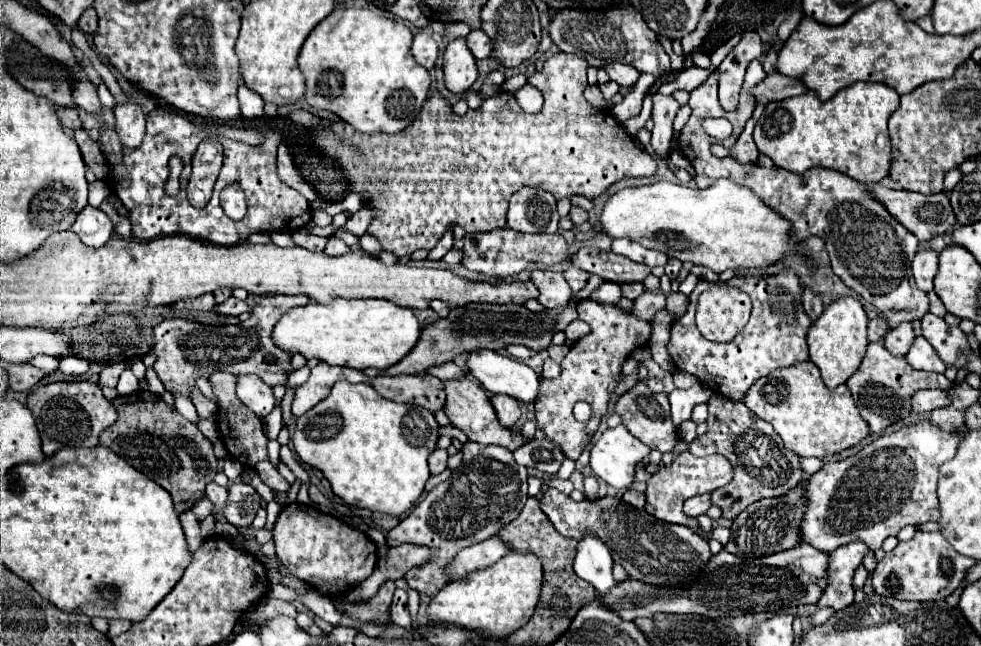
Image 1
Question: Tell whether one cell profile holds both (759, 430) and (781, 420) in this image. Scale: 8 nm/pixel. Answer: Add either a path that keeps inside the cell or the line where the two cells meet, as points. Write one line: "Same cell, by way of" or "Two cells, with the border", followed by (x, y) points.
Two cells, with the border (743, 401), (746, 407), (753, 411), (760, 419), (772, 424), (774, 431), (778, 433), (783, 441), (784, 447), (799, 455), (799, 458)

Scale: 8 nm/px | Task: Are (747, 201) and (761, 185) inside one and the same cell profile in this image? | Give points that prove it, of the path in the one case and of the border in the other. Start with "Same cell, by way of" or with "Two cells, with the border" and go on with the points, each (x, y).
Two cells, with the border (697, 188), (707, 189), (721, 178), (729, 179), (742, 187), (747, 187), (756, 193), (772, 211), (775, 211), (786, 221), (790, 222), (790, 236)

